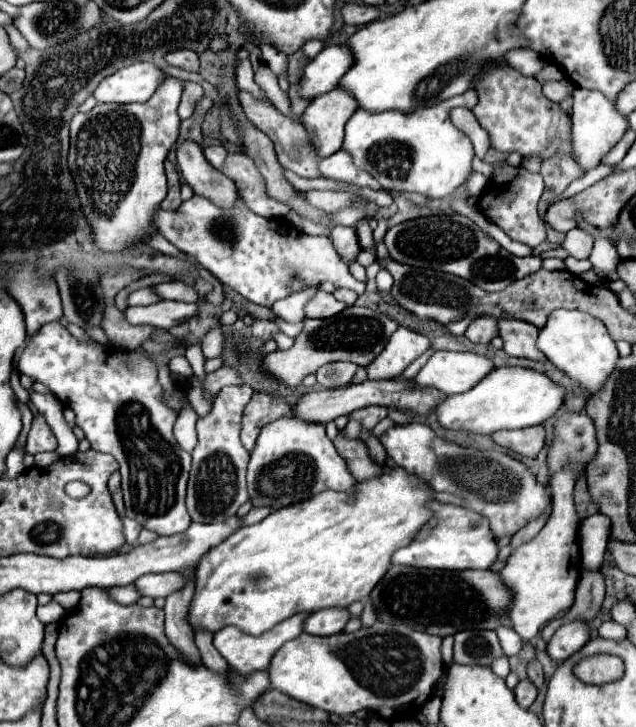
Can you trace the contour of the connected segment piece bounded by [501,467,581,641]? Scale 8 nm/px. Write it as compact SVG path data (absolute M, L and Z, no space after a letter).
M567 467L551 479L553 513L545 527L527 543L519 545L501 571L503 583L515 593L509 617L515 631L523 641L531 641L545 623L549 623L557 611L567 611L573 605L575 585L581 573L581 549L579 549L579 517L573 507L575 467Z

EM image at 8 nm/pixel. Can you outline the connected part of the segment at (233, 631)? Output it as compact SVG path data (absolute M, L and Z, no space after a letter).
M297 613L295 617L285 619L283 623L275 625L275 629L271 629L271 631L267 631L263 635L257 635L257 637L255 635L247 635L247 633L239 631L239 627L229 625L229 627L223 627L221 631L215 633L213 643L215 643L217 651L227 659L227 663L231 667L235 667L243 675L249 675L251 671L267 669L271 659L273 659L273 655L275 655L275 651L281 649L283 643L287 643L287 641L291 641L291 639L295 639L295 637L299 637L303 633L303 623L305 623L307 617L309 617L309 613Z

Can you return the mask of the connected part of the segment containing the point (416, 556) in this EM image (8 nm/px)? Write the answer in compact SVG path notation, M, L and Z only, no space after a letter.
M439 501L429 503L429 507L435 513L433 519L421 529L421 533L415 537L411 545L395 551L393 563L415 565L415 567L425 567L425 569L451 569L451 571L489 569L491 563L497 559L499 547L497 547L497 539L489 527L487 517L471 509L443 505Z

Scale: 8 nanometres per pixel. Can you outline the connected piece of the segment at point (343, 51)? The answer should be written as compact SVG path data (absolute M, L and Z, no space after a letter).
M327 45L303 71L301 95L317 97L339 85L339 79L351 69L355 57L347 45Z

